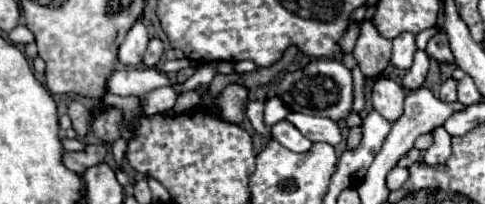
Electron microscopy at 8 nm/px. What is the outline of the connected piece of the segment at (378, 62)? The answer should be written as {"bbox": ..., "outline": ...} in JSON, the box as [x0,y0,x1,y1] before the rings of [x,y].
{"bbox":[352,20,392,78],"outline":[[[364,20],[352,52],[360,64],[362,74],[366,78],[374,78],[376,74],[382,74],[390,62],[390,52],[392,52],[392,42],[380,36],[380,32],[376,32],[372,20]]]}

